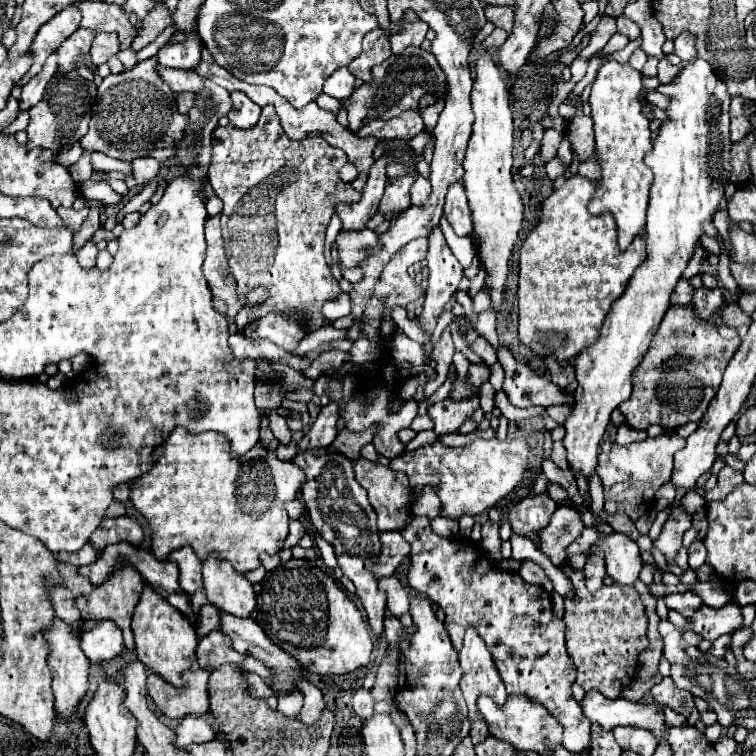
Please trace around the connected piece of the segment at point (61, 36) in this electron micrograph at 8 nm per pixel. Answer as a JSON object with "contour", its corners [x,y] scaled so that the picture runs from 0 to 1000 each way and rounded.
{"contour":[[[90,7],[85,17],[77,17],[74,22],[69,22],[69,28],[63,28],[63,33],[56,33],[42,57],[45,83],[40,94],[24,107],[24,112],[34,112],[56,91],[61,75],[69,67],[74,67],[82,60],[82,54],[87,54],[103,36],[106,36],[106,15],[101,12],[101,7]]]}

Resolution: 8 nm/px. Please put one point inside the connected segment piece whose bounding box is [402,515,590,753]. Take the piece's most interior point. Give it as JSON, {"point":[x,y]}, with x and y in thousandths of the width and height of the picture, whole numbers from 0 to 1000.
{"point":[696,845]}

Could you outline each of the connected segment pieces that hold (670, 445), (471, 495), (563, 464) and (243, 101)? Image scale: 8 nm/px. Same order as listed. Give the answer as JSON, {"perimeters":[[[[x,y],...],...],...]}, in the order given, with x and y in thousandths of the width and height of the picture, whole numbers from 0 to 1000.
{"perimeters":[[[[873,575],[868,581],[854,581],[847,586],[833,586],[828,591],[820,591],[812,586],[812,591],[804,599],[794,599],[791,612],[791,628],[799,642],[799,676],[804,681],[828,679],[836,689],[849,684],[854,673],[860,671],[865,652],[886,636],[889,628],[889,604],[897,594],[905,591],[905,578],[899,575]]],[[[693,578],[680,581],[651,581],[638,583],[635,591],[590,591],[585,586],[571,586],[563,591],[553,591],[550,597],[532,599],[529,604],[516,607],[516,618],[524,623],[534,623],[545,642],[545,663],[556,652],[561,642],[571,642],[585,663],[585,681],[590,684],[608,684],[611,679],[632,681],[656,668],[661,660],[675,655],[688,636],[693,634],[693,626],[701,620],[701,591]]],[[[735,583],[733,589],[730,589],[730,610],[743,620],[743,623],[754,623],[751,620],[751,607],[746,604],[746,589],[743,589],[743,583]]],[[[307,120],[304,128],[307,128],[307,144],[299,152],[304,163],[317,171],[331,171],[333,165],[339,165],[344,155],[344,142],[336,134],[331,134],[320,120]]]]}

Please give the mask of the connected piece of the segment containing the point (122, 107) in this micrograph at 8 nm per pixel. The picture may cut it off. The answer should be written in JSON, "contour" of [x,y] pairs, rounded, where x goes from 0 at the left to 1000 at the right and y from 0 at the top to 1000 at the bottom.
{"contour":[[[204,73],[193,81],[185,81],[175,94],[161,94],[156,99],[143,99],[135,107],[135,112],[130,115],[127,136],[122,142],[119,171],[106,184],[106,192],[111,197],[130,200],[130,202],[138,202],[138,205],[159,210],[159,213],[177,213],[180,208],[193,208],[206,197],[228,194],[230,187],[238,187],[238,181],[243,181],[249,157],[233,147],[230,123],[220,112],[220,107],[214,107],[212,97],[206,97],[206,86],[209,86],[209,81],[206,81],[206,73]]]}

